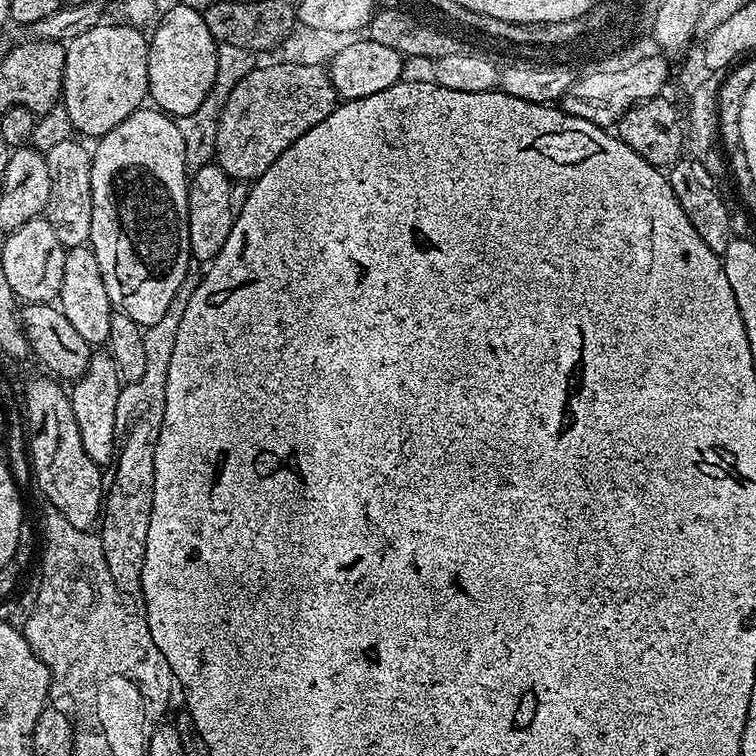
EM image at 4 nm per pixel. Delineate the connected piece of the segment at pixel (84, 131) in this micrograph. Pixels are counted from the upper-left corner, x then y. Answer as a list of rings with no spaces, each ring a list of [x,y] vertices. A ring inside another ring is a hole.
[[[97,22],[90,30],[67,41],[64,50],[62,105],[81,137],[106,135],[118,122],[130,118],[148,96],[149,37],[127,22],[104,23]]]

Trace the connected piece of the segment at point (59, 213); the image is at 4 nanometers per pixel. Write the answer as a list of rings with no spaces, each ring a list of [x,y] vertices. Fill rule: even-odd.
[[[79,139],[76,140],[60,140],[46,152],[52,179],[52,193],[46,209],[46,219],[54,226],[54,234],[58,234],[58,242],[62,242],[66,250],[82,248],[88,244],[92,217],[92,191],[90,190],[92,152],[84,149],[79,144],[81,143]]]

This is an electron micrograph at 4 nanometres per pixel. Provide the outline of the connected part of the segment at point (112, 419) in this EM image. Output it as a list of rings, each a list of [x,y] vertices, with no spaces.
[[[104,350],[93,351],[88,369],[70,388],[74,418],[78,418],[78,434],[82,434],[82,446],[93,462],[101,466],[111,465],[118,452],[116,411],[120,408],[120,388],[122,381],[116,372],[116,364]]]

